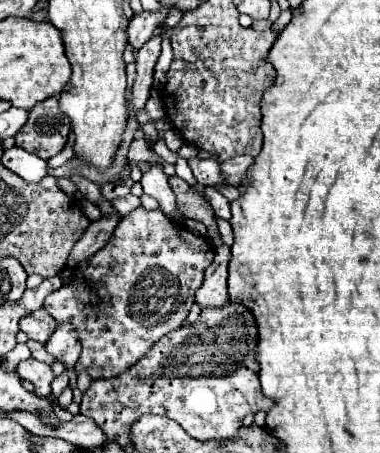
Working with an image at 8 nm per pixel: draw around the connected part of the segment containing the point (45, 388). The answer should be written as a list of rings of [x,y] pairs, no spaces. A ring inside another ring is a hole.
[[[27,359],[17,365],[17,371],[23,379],[35,385],[35,393],[39,397],[47,397],[51,393],[51,381],[55,379],[55,375],[47,363],[41,363],[37,359]]]

